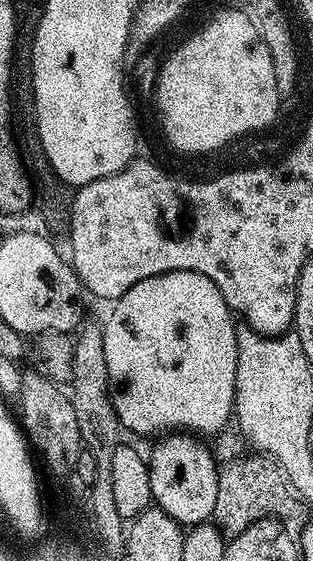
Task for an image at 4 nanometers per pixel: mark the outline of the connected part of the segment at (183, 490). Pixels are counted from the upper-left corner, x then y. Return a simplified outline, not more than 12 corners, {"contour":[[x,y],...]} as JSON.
{"contour":[[194,434],[149,452],[151,499],[181,526],[206,524],[219,469]]}

